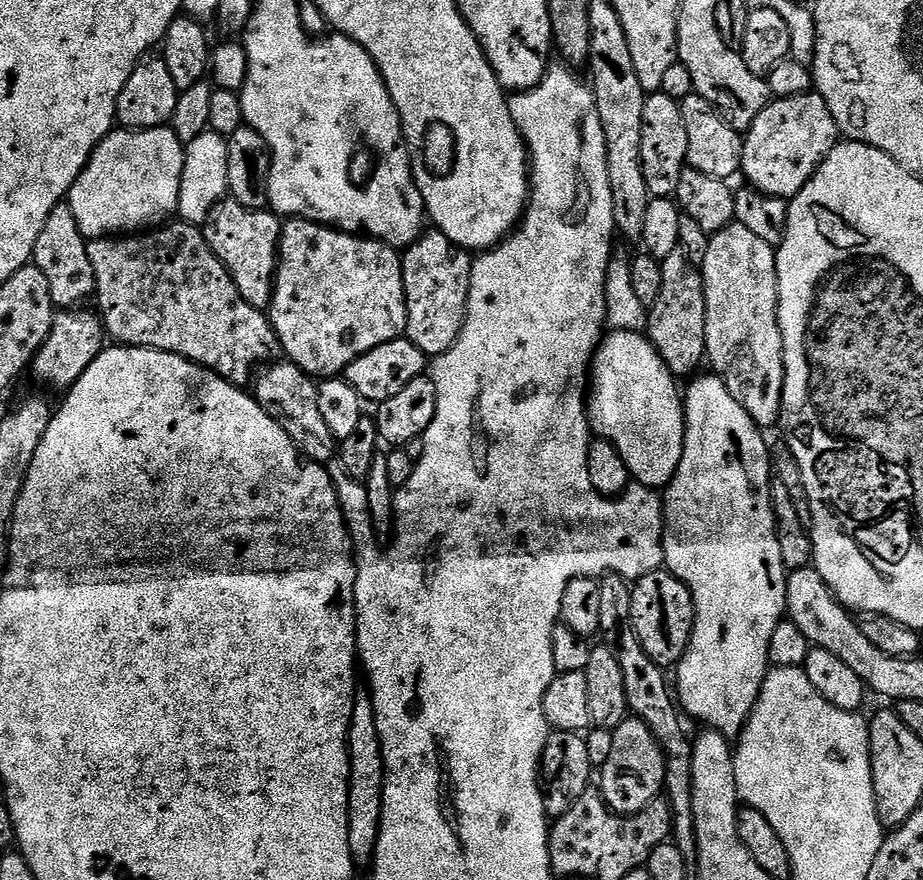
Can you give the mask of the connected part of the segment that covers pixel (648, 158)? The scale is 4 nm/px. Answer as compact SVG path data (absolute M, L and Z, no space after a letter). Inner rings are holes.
M653 92L642 110L642 164L649 193L656 198L671 197L685 179L687 163L688 138L680 105L665 92Z

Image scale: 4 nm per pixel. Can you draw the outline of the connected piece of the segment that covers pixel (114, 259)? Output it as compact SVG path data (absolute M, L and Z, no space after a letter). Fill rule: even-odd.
M172 222L167 226L160 226L155 230L145 231L143 234L124 234L119 238L88 240L88 257L94 266L94 274L96 275L94 296L95 299L100 299L101 309L99 308L99 311L102 313L102 323L107 335L111 339L113 336L116 339L113 341L117 345L130 348L153 348L159 352L173 352L175 356L184 356L188 360L191 360L193 364L207 368L209 372L215 372L216 375L224 377L229 384L237 386L247 385L247 380L250 379L249 381L251 381L253 379L257 369L267 365L273 359L271 356L275 352L279 353L281 351L280 339L276 337L276 332L272 328L271 319L261 309L255 308L253 304L246 302L242 298L238 286L232 281L232 276L224 269L223 262L214 254L214 250L208 245L208 240L204 236L203 231L197 225Z

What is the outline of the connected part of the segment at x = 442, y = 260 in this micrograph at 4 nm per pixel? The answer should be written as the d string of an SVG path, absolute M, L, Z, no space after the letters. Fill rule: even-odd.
M438 230L427 231L411 247L403 249L402 278L408 303L406 338L429 358L449 352L460 336L464 320L468 317L473 259L469 249L458 247Z

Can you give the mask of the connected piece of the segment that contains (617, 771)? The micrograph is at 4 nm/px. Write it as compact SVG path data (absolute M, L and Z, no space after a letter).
M625 718L612 732L610 758L599 765L598 791L613 812L622 816L634 816L657 803L656 795L659 792L661 795L664 788L665 767L664 752L653 738L651 730L641 720Z

